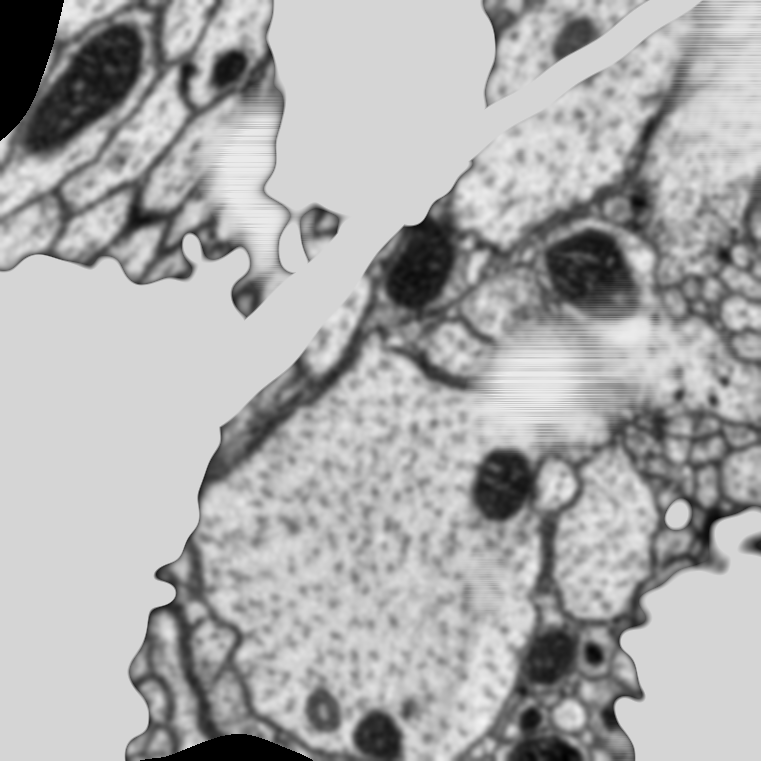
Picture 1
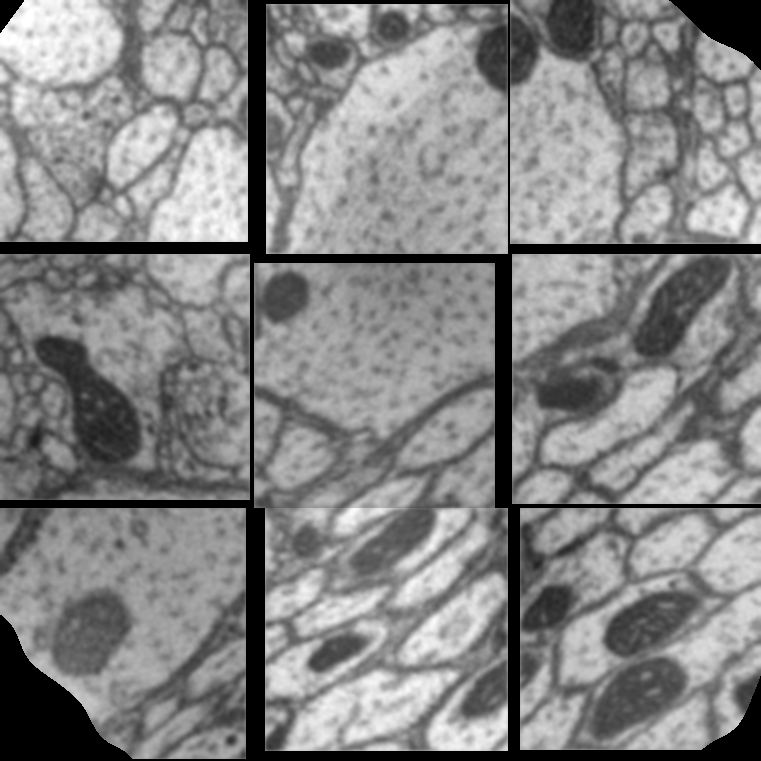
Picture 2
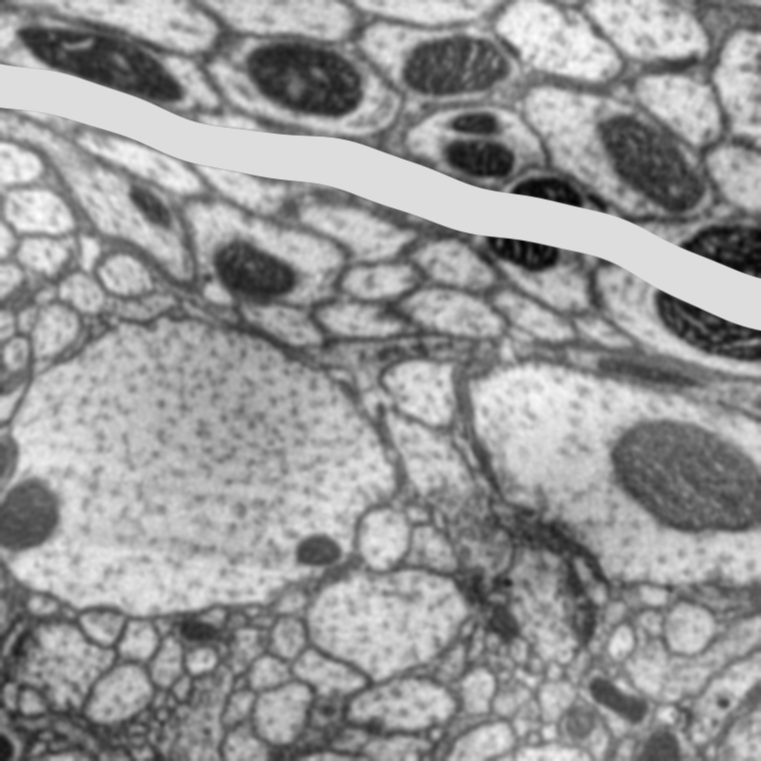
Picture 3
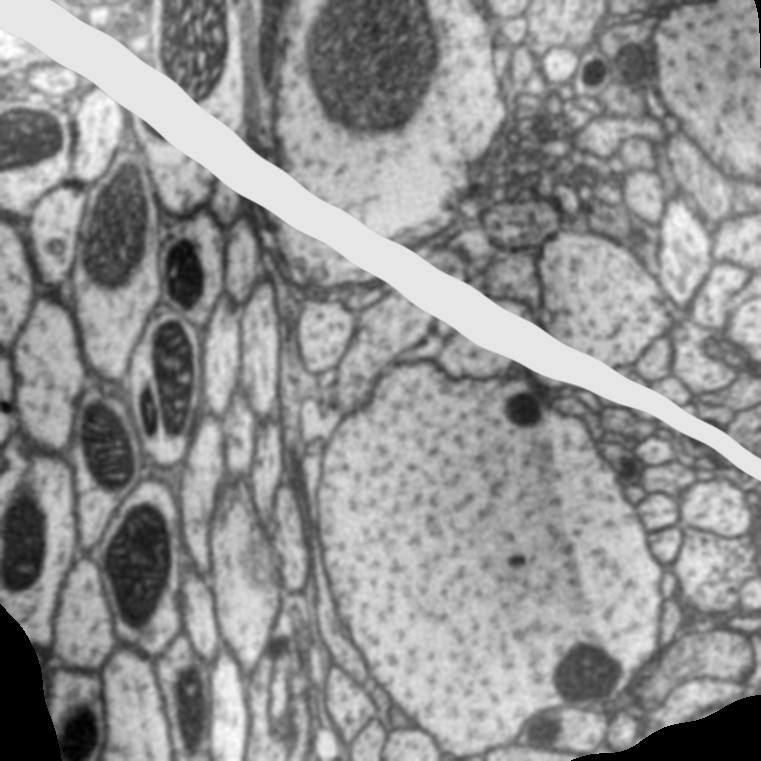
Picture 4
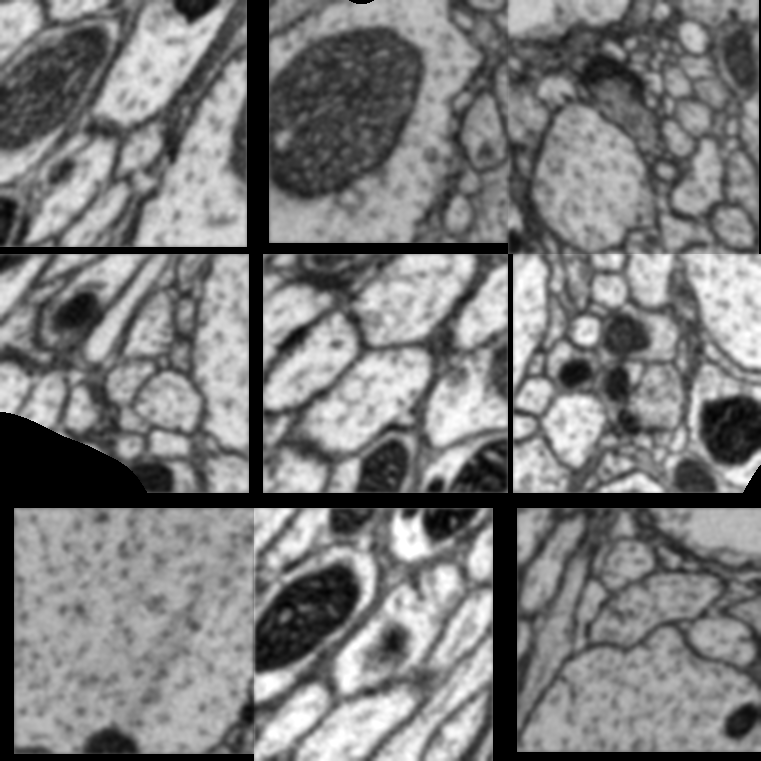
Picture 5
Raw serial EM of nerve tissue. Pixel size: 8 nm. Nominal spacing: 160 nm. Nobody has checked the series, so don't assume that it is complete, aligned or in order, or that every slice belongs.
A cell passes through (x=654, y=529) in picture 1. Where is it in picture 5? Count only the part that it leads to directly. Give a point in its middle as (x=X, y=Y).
(x=593, y=178)

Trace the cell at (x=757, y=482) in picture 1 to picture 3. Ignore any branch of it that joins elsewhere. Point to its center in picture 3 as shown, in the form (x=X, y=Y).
(x=488, y=741)

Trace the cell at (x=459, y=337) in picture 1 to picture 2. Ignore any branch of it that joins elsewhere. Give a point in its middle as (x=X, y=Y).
(x=298, y=463)

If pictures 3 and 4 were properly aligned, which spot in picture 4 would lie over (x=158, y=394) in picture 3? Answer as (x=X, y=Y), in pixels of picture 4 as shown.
(x=420, y=622)

